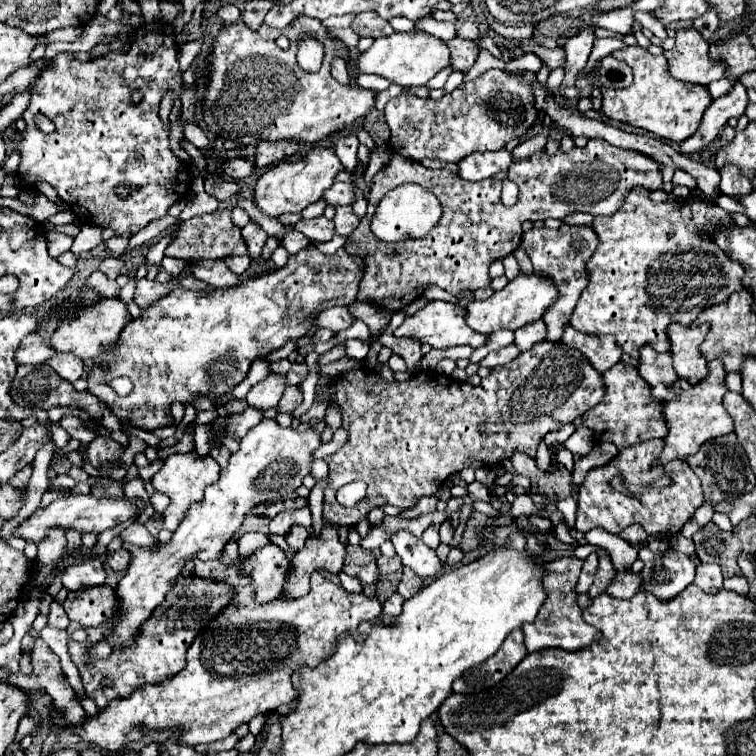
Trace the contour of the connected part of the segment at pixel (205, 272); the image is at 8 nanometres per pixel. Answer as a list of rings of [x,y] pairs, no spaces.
[[[201,260],[191,266],[193,276],[215,286],[215,288],[231,288],[231,284],[239,284],[239,276],[233,274],[223,260]]]

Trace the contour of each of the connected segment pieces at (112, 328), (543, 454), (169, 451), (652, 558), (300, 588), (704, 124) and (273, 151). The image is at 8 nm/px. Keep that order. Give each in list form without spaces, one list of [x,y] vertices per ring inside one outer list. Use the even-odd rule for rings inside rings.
[[[101,298],[91,306],[79,306],[77,310],[73,310],[69,314],[69,320],[63,320],[63,324],[53,330],[49,346],[57,352],[71,352],[79,358],[95,358],[111,348],[113,340],[117,340],[119,332],[129,320],[131,314],[127,312],[125,302],[121,302],[119,298]]]
[[[545,442],[539,444],[539,450],[537,450],[537,456],[535,456],[535,462],[541,470],[551,470],[551,456],[549,456],[549,448],[545,446]]]
[[[184,430],[183,438],[179,443],[166,447],[165,449],[158,450],[158,460],[163,460],[164,456],[169,456],[175,453],[187,453],[195,449],[194,439],[190,434]]]
[[[641,548],[639,560],[643,560],[641,590],[653,594],[661,602],[671,600],[689,584],[693,584],[695,562],[681,552],[667,550],[657,554],[649,548]]]
[[[325,526],[319,538],[311,536],[301,548],[291,564],[293,572],[289,572],[289,584],[285,584],[283,600],[293,600],[309,592],[309,578],[315,570],[329,570],[331,574],[339,574],[343,568],[347,548],[339,542],[337,526]]]
[[[737,82],[725,96],[709,104],[697,132],[681,142],[681,152],[695,154],[707,148],[717,138],[717,134],[721,132],[721,128],[727,124],[731,116],[739,118],[745,112],[745,106],[747,106],[747,90],[743,84]]]
[[[261,142],[255,150],[255,160],[253,164],[259,166],[259,168],[265,168],[265,166],[273,166],[277,162],[281,162],[281,154],[285,152],[291,152],[293,148],[297,148],[295,142]]]

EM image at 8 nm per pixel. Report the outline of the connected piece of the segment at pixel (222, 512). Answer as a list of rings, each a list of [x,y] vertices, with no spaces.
[[[261,420],[255,428],[251,428],[239,442],[239,450],[231,454],[227,468],[221,470],[219,482],[213,488],[207,488],[205,500],[193,504],[179,528],[173,532],[169,542],[157,542],[157,546],[139,548],[131,546],[133,560],[117,586],[121,608],[115,618],[117,624],[111,636],[105,642],[99,642],[91,648],[93,658],[111,656],[115,646],[129,646],[139,630],[139,626],[151,616],[151,612],[165,600],[165,592],[169,592],[169,582],[173,582],[181,574],[181,564],[187,560],[199,558],[201,562],[219,560],[225,544],[239,538],[241,524],[251,508],[269,502],[281,502],[293,496],[295,488],[301,486],[301,480],[311,472],[313,450],[321,444],[319,432],[309,428],[307,432],[299,432],[293,428],[281,428],[275,420]]]

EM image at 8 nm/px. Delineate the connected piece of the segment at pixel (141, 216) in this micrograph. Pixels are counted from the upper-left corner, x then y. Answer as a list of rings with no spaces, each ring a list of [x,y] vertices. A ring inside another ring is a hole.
[[[153,22],[143,24],[129,36],[131,48],[127,54],[109,52],[101,58],[93,58],[89,62],[79,62],[77,58],[69,58],[69,54],[61,54],[53,58],[53,68],[43,72],[39,80],[33,86],[33,94],[29,100],[27,110],[23,112],[23,120],[27,122],[25,132],[17,132],[15,138],[11,138],[13,150],[21,152],[19,172],[21,172],[21,188],[33,190],[39,182],[51,184],[59,198],[75,210],[81,206],[85,210],[85,216],[91,224],[113,228],[117,234],[133,232],[137,234],[143,226],[147,226],[155,218],[163,218],[167,214],[167,208],[175,204],[177,200],[185,198],[191,190],[191,174],[187,172],[187,164],[179,162],[177,156],[169,148],[169,128],[161,126],[159,120],[159,102],[161,96],[171,88],[175,94],[181,94],[183,104],[183,116],[181,120],[195,120],[195,106],[193,98],[197,94],[197,88],[183,88],[181,84],[181,72],[177,62],[177,44],[173,28],[167,22]],[[131,90],[141,90],[143,102],[139,106],[129,104]],[[35,114],[43,114],[49,120],[55,122],[57,130],[53,134],[45,134],[35,128]],[[123,182],[133,188],[133,196],[127,200],[121,200],[115,194],[115,186]]]

